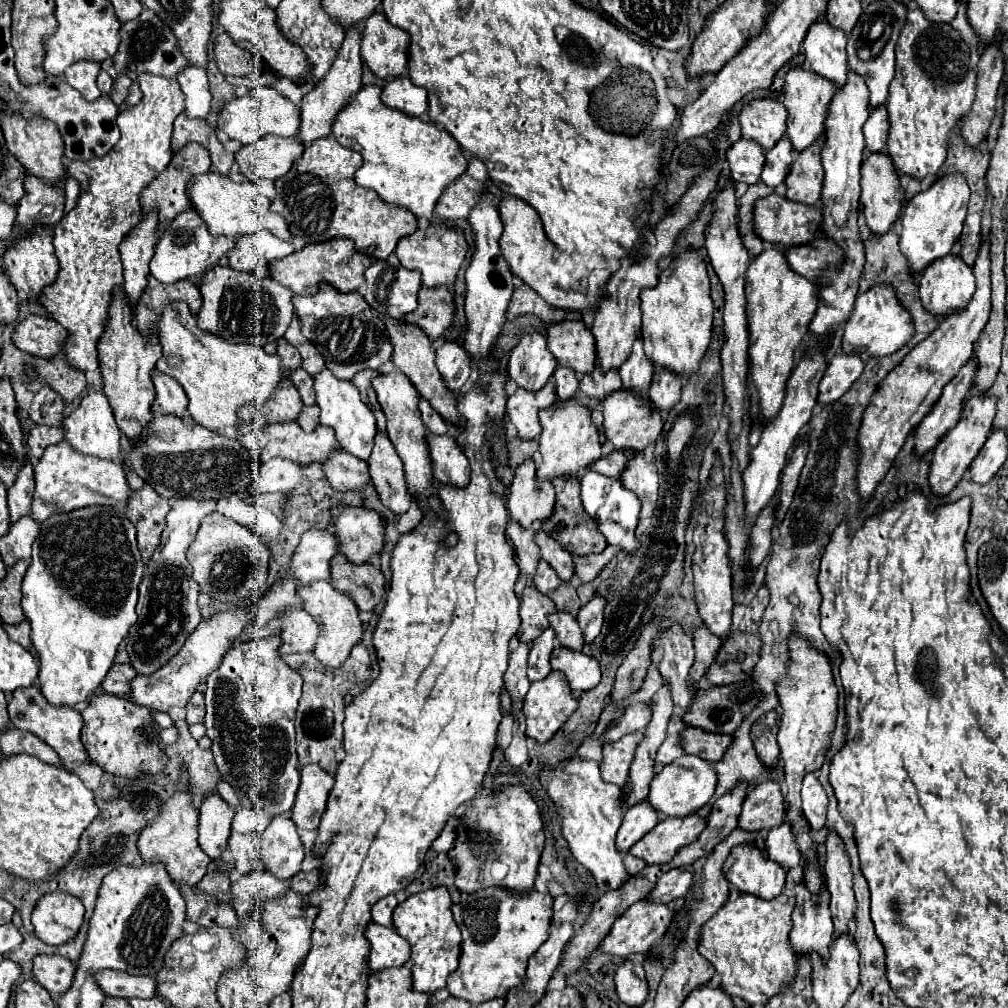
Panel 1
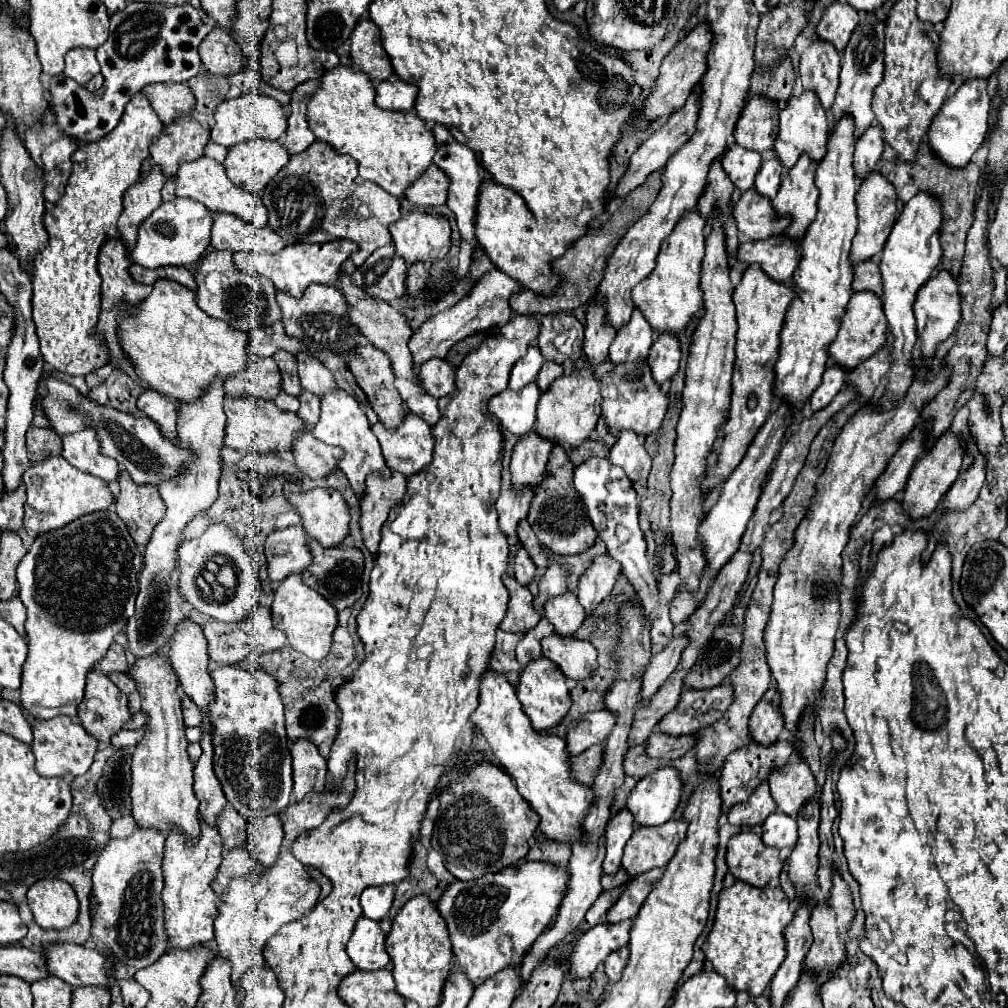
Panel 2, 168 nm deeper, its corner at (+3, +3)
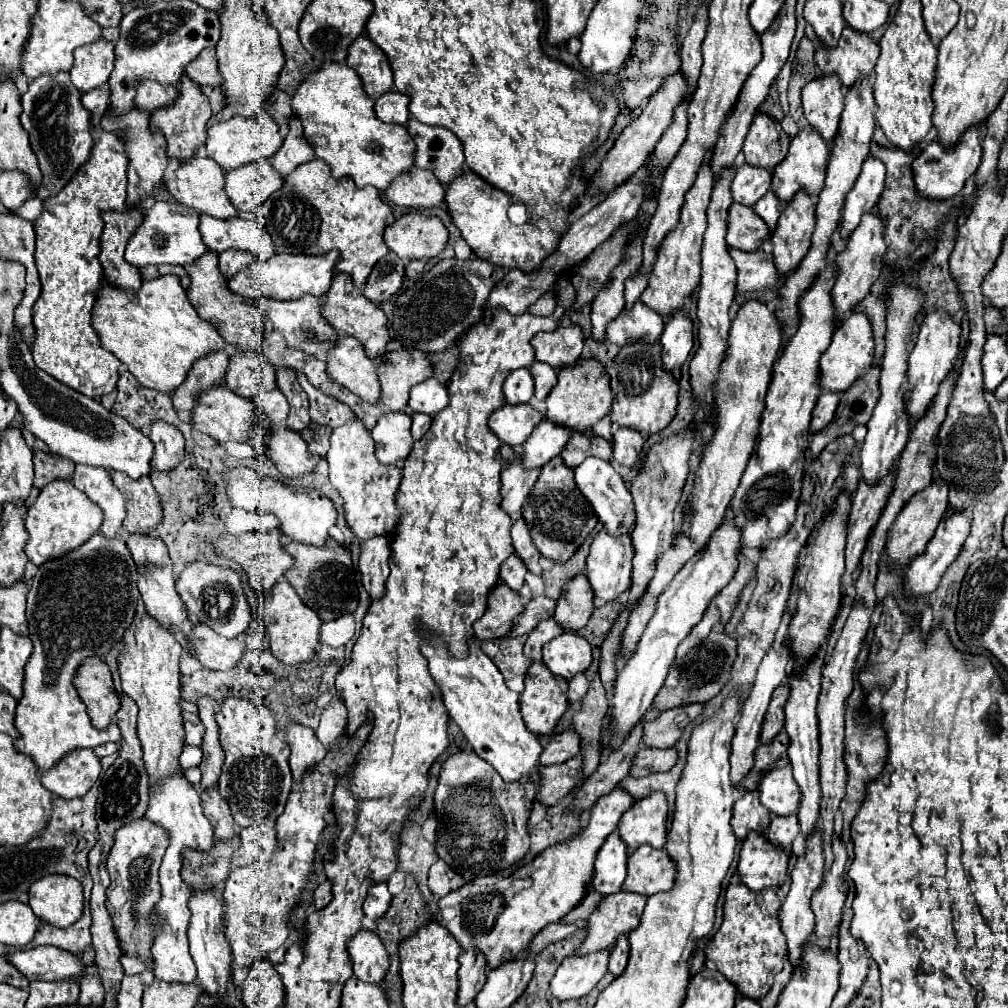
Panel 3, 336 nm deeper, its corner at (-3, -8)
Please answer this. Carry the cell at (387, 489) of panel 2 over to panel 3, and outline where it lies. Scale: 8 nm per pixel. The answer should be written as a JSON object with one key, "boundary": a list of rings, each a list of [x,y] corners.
{"boundary":[[[385,536],[361,542],[359,570],[363,574],[363,586],[367,588],[371,598],[383,596],[385,580],[389,576],[389,564],[387,564],[389,556],[391,556],[391,546]]]}

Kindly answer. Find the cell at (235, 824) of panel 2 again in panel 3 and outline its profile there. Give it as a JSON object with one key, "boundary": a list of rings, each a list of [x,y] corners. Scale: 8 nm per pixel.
{"boundary":[[[217,788],[203,792],[201,800],[203,800],[203,812],[211,822],[211,826],[215,828],[215,840],[221,842],[231,840],[239,832],[239,826],[235,824],[231,810],[227,808],[227,802],[219,796]]]}

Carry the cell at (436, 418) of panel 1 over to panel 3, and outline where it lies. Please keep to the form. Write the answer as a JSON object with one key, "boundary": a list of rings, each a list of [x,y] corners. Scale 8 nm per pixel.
{"boundary":[[[415,412],[411,418],[413,418],[411,434],[413,434],[415,440],[419,440],[419,438],[431,428],[431,420],[433,420],[433,416],[427,416],[427,414],[423,414],[423,412]]]}

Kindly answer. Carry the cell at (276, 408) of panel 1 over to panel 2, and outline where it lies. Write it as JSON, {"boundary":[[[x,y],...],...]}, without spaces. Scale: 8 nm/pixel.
{"boundary":[[[251,355],[249,365],[225,379],[225,393],[229,397],[243,397],[243,395],[257,395],[261,399],[273,399],[281,391],[281,373],[273,357],[259,357]]]}

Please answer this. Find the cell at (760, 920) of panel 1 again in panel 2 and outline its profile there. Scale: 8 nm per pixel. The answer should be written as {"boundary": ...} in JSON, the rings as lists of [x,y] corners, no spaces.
{"boundary":[[[735,881],[733,887],[723,889],[719,895],[715,923],[703,945],[703,953],[735,991],[745,991],[751,997],[757,997],[765,991],[773,973],[785,959],[785,939],[781,939],[781,929],[789,925],[791,919],[793,903],[779,887],[753,887]]]}

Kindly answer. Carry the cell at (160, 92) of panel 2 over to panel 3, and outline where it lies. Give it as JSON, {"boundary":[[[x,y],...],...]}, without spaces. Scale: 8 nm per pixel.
{"boundary":[[[145,80],[145,82],[139,82],[135,104],[139,104],[137,106],[139,110],[153,114],[155,110],[167,108],[177,98],[179,98],[179,90],[175,86],[163,86],[163,84]]]}

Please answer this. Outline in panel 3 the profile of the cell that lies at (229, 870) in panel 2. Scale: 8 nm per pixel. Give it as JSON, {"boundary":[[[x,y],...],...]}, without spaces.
{"boundary":[[[239,836],[229,842],[215,842],[215,848],[209,854],[201,852],[187,852],[185,854],[185,868],[181,876],[193,888],[211,888],[215,890],[225,878],[231,874],[233,852],[239,848]]]}

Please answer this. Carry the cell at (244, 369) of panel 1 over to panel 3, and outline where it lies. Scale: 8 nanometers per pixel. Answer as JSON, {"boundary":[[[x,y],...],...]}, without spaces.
{"boundary":[[[171,274],[159,276],[151,282],[143,282],[143,286],[137,292],[111,288],[107,286],[107,282],[103,282],[103,288],[99,290],[99,302],[95,304],[93,328],[99,332],[103,348],[113,352],[123,364],[127,364],[129,372],[137,378],[139,384],[143,384],[145,388],[155,388],[157,392],[167,392],[167,394],[173,394],[173,390],[177,390],[185,382],[193,364],[205,358],[207,354],[217,350],[227,350],[229,356],[235,354],[235,346],[223,340],[221,332],[215,328],[211,320],[203,320],[197,314],[193,304],[187,300],[187,292],[179,284],[179,278]]]}

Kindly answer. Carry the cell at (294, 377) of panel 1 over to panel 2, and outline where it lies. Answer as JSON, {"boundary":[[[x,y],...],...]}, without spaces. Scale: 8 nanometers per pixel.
{"boundary":[[[303,393],[303,395],[299,397],[299,401],[301,401],[301,407],[297,409],[297,417],[299,417],[305,425],[309,425],[309,429],[311,429],[311,425],[315,425],[315,423],[319,421],[321,403],[319,403],[317,397],[313,397],[313,393]]]}

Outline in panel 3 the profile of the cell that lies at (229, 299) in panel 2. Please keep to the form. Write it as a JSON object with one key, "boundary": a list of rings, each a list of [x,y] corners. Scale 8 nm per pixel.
{"boundary":[[[225,250],[223,254],[219,254],[219,270],[225,276],[225,280],[231,280],[231,276],[235,276],[241,268],[245,268],[249,262],[253,260],[253,256],[249,252],[241,252],[241,250]]]}

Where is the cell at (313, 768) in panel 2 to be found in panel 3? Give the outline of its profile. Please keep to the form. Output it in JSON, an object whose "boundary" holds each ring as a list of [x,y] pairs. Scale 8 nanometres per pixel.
{"boundary":[[[291,724],[291,726],[287,726],[285,734],[287,734],[287,744],[291,746],[289,766],[291,766],[295,788],[297,788],[299,780],[311,768],[315,768],[315,764],[319,764],[319,760],[323,760],[325,748],[317,740],[317,736],[315,736],[315,732],[311,728],[305,728],[305,726],[299,726],[299,724]]]}

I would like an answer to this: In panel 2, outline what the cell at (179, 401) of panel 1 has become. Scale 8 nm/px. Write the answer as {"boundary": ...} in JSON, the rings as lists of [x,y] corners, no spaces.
{"boundary":[[[147,389],[137,399],[137,409],[143,411],[149,419],[153,419],[157,423],[157,427],[161,429],[165,439],[175,441],[175,437],[177,437],[177,431],[175,431],[177,405],[173,401],[169,401],[167,397],[163,397],[161,393],[157,393],[153,389]]]}

